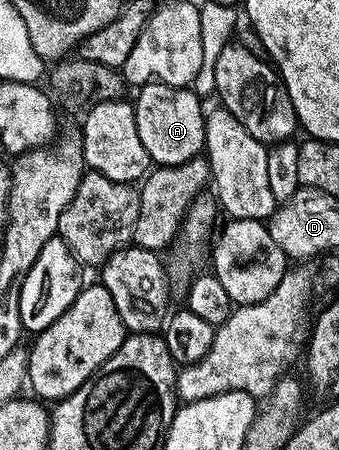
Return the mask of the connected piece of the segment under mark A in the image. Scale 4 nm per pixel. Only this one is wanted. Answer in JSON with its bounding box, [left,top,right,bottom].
[134,83,205,166]

